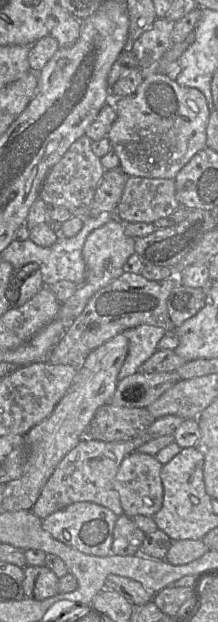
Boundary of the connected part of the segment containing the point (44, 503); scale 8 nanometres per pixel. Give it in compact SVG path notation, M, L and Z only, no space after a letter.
M166 415L156 419L139 437L121 442L103 442L89 439L68 452L55 468L43 487L31 511L41 520L50 514L76 502L93 502L111 510L118 517L124 514L119 495L113 483L122 461L143 444L156 438L173 435L185 419L176 415Z

